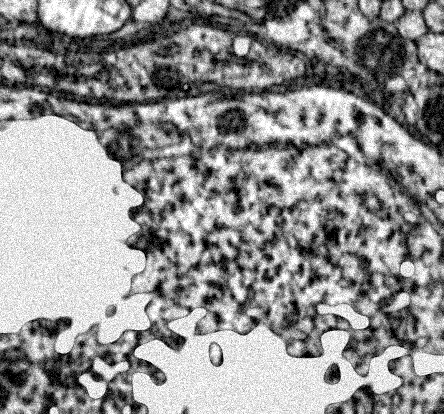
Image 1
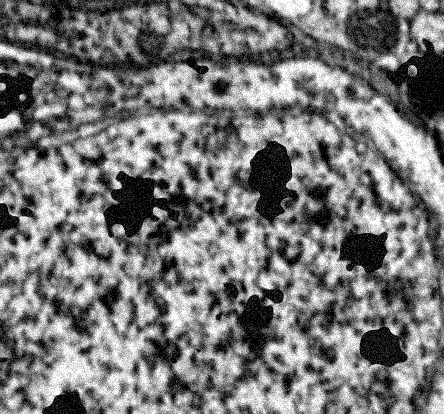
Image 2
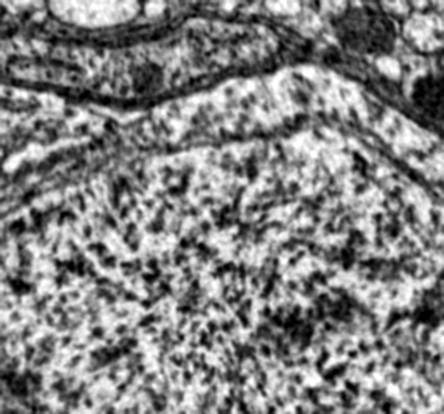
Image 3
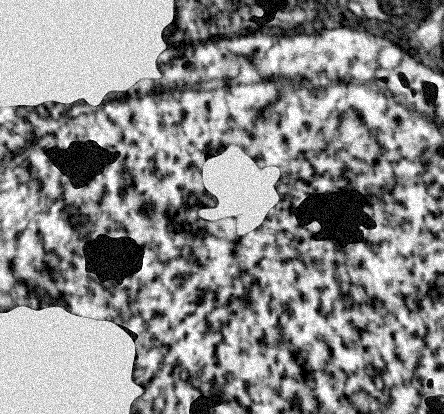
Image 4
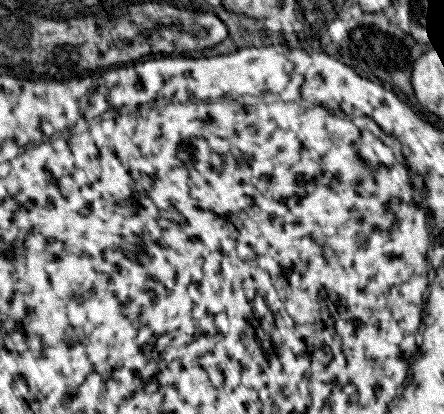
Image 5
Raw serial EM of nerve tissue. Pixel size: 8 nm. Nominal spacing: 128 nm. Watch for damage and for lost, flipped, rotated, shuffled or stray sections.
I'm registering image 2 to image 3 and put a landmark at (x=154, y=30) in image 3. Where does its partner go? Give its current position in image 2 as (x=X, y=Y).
(x=153, y=2)

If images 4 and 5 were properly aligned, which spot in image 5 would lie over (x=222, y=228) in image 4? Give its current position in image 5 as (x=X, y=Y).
(x=179, y=263)

